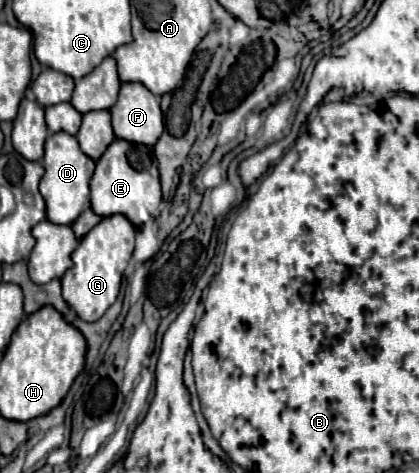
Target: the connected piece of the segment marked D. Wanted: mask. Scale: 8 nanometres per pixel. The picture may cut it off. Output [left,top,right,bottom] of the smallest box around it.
[40,131,94,225]

